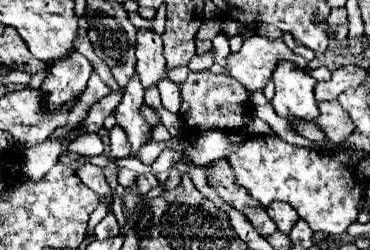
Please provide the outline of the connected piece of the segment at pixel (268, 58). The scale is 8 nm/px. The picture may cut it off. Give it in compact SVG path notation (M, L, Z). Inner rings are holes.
M251 36L243 42L243 48L237 54L227 56L227 70L249 92L261 92L271 80L277 64L283 60L299 68L307 68L307 60L289 50L283 38L269 40L265 36Z

